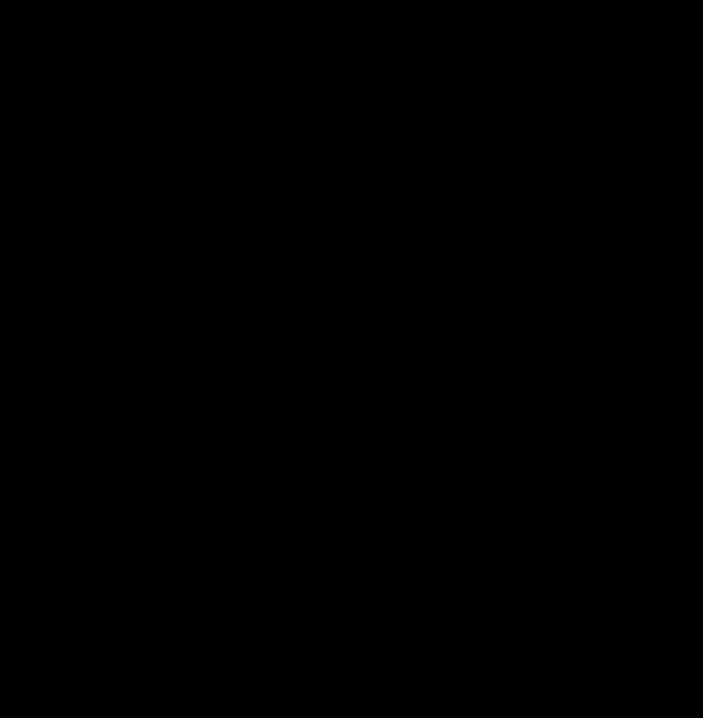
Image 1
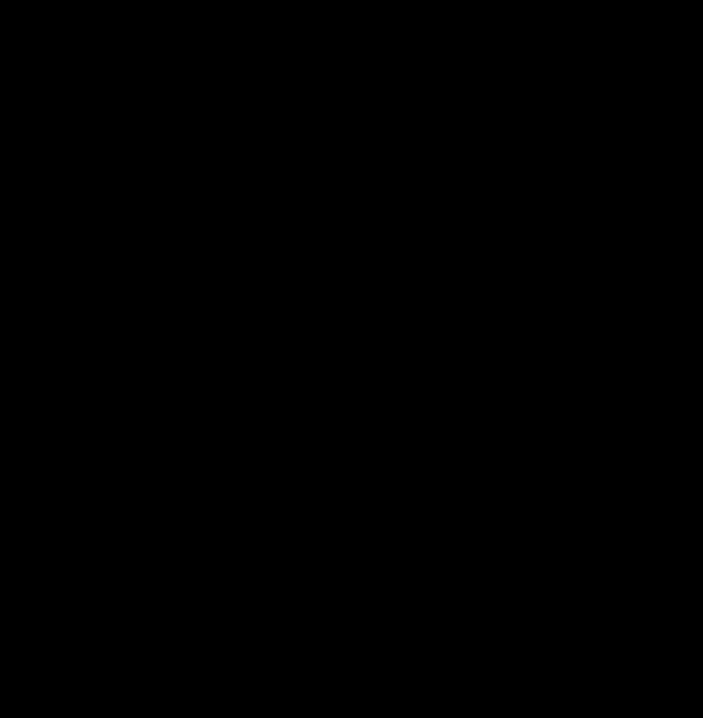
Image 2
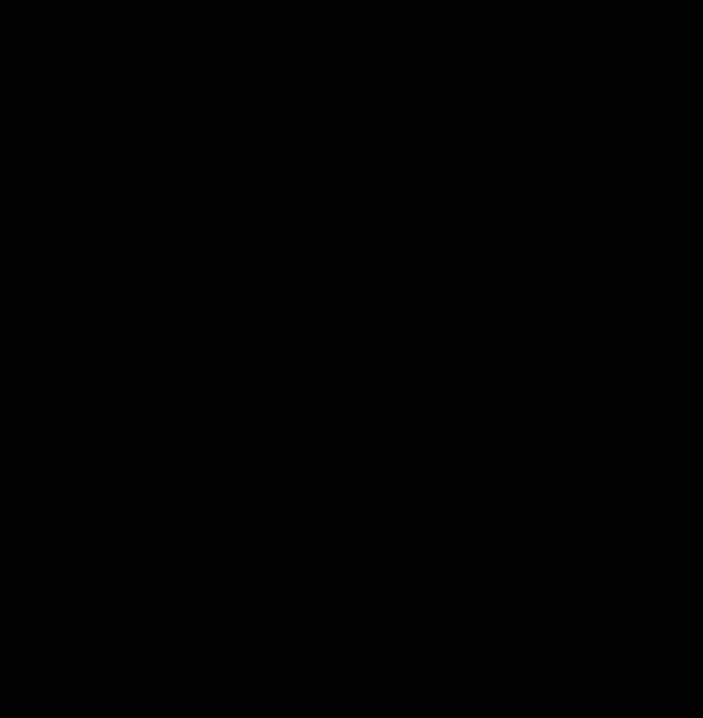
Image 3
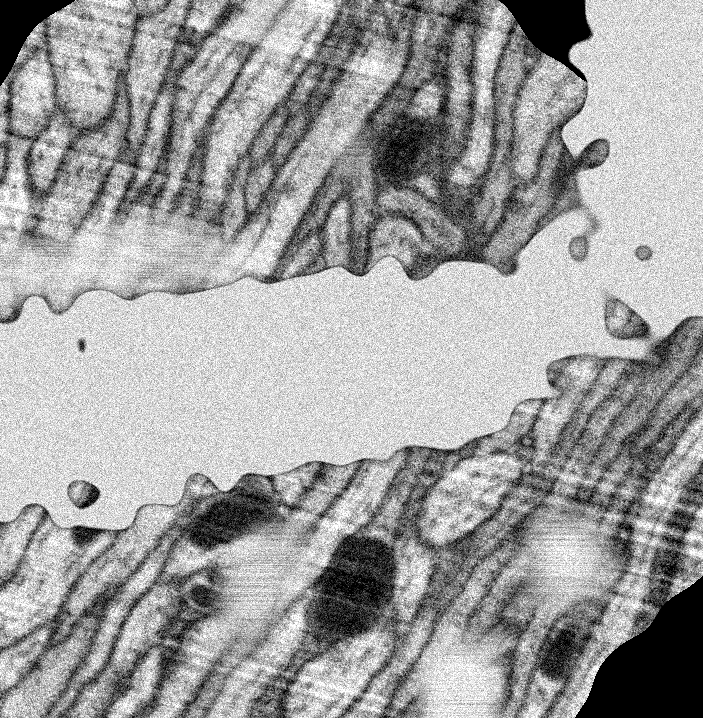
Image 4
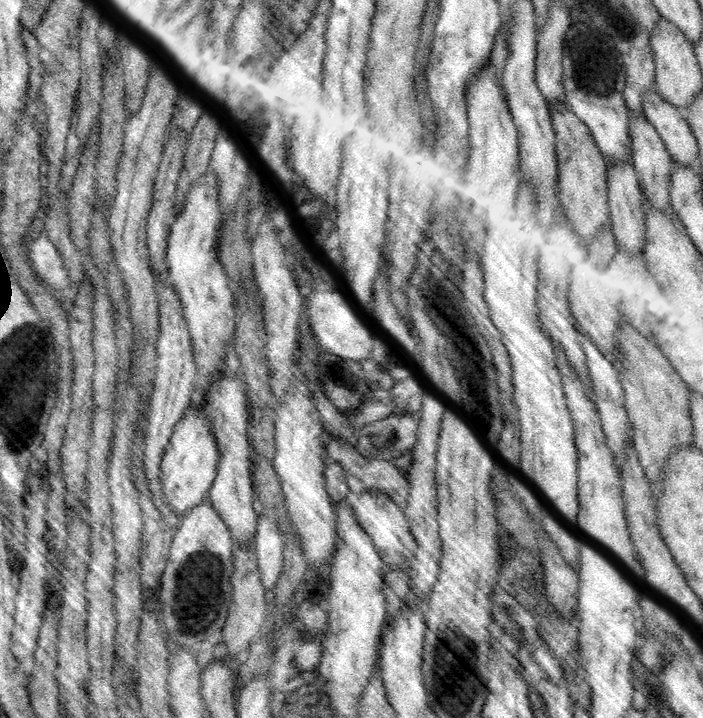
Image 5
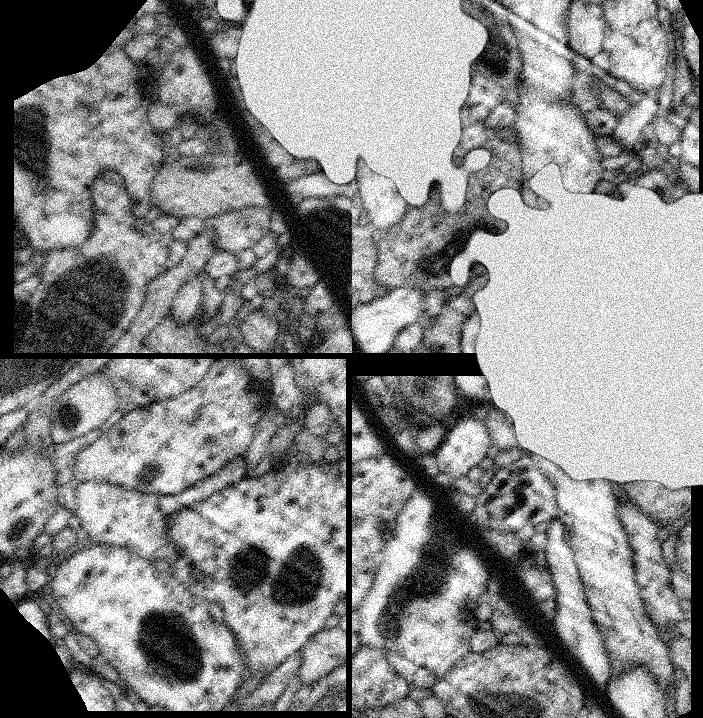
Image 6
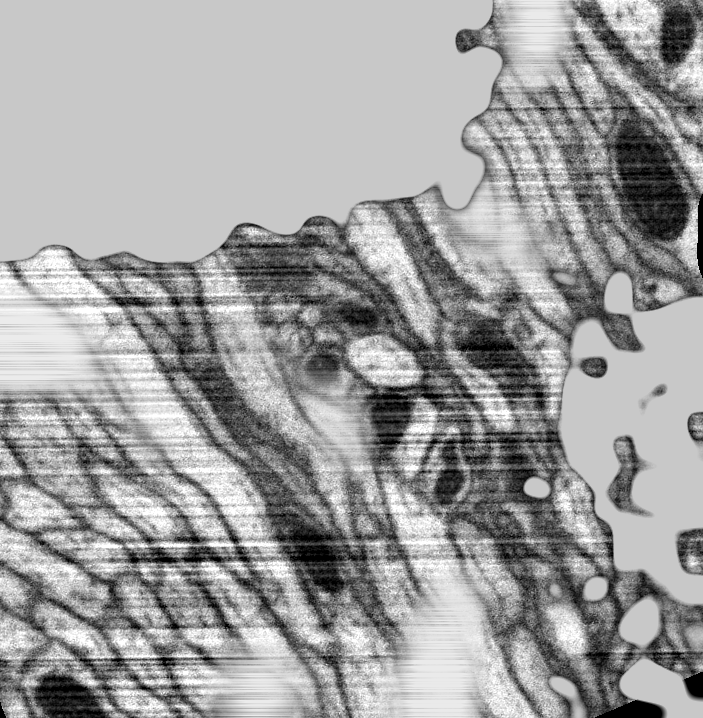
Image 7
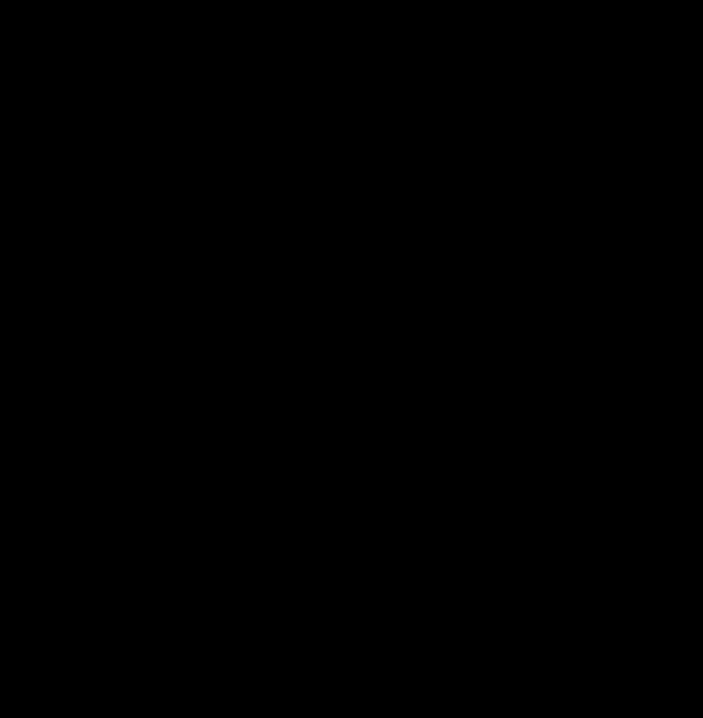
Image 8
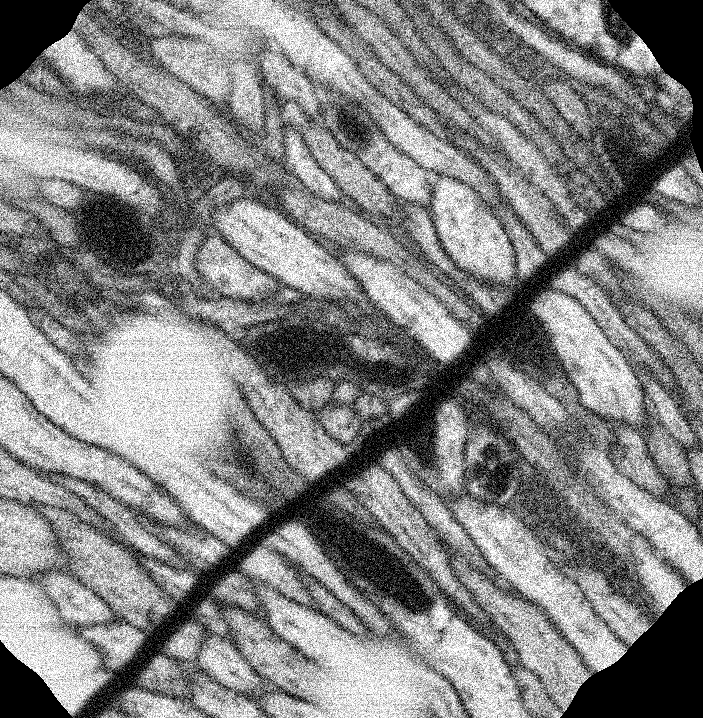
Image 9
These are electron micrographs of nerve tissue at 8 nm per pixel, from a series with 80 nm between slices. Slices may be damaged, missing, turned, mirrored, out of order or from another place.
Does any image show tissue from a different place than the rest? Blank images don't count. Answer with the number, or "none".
6

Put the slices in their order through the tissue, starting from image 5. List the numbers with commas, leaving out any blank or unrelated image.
5, 7, 9, 4

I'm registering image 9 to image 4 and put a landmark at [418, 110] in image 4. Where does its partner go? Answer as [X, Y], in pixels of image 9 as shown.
[79, 209]

